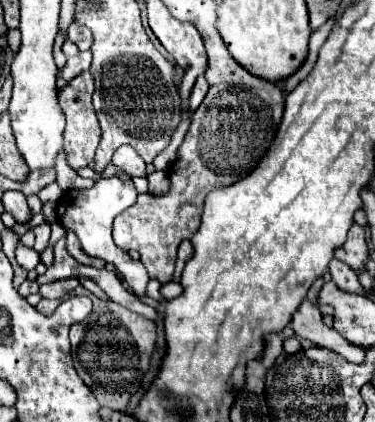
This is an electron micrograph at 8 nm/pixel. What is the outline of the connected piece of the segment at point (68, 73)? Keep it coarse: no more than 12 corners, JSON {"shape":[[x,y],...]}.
{"shape":[[91,51],[67,59],[61,77],[71,81],[91,65]]}

